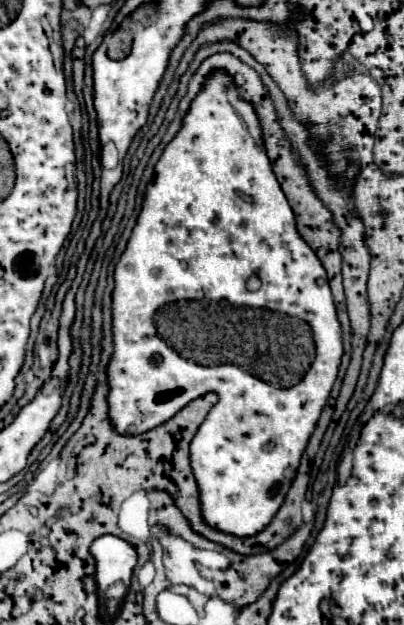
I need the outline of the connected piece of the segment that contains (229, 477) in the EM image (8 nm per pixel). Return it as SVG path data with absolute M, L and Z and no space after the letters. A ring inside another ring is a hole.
M216 71L216 73L212 73L212 75L210 75L210 77L208 77L208 81L206 81L206 85L204 85L204 89L202 89L202 91L200 91L200 93L198 93L198 97L196 97L196 99L194 99L194 101L192 101L192 105L190 105L190 111L188 111L188 115L186 115L186 117L184 117L184 125L182 125L182 129L180 129L180 131L178 131L178 135L176 135L176 137L174 137L174 139L172 139L172 141L170 141L170 145L168 145L168 147L166 147L166 149L164 149L164 153L162 153L162 157L160 157L160 161L158 161L158 165L156 165L156 166L155 166L155 178L154 178L154 181L153 181L153 185L148 185L148 186L147 186L147 189L146 189L146 199L144 199L144 205L142 205L142 211L140 211L140 217L138 217L138 223L136 223L136 227L134 227L134 231L132 231L132 237L130 237L130 241L128 241L128 247L126 247L126 251L124 251L124 253L122 253L122 257L120 257L120 261L118 261L118 265L116 265L116 271L114 271L114 281L116 281L116 287L114 287L114 293L112 293L112 313L114 313L114 321L112 321L112 331L114 331L114 355L112 355L112 359L110 359L110 365L108 365L108 383L110 383L110 395L108 395L108 405L110 405L110 419L112 419L112 423L114 423L114 427L116 427L116 431L118 431L118 433L122 433L122 435L138 435L138 433L146 433L146 431L150 431L150 429L154 429L154 427L158 427L158 425L162 425L162 423L164 423L164 421L168 421L168 417L174 417L174 415L176 415L176 411L180 411L180 407L184 407L184 403L188 403L188 401L192 401L192 399L198 399L198 395L204 395L204 393L210 393L210 391L212 391L212 393L216 393L216 395L218 395L218 402L217 402L217 403L216 403L216 404L215 404L215 405L214 405L214 406L213 406L213 407L212 407L212 409L210 409L210 412L209 412L209 413L208 413L208 417L206 417L206 419L204 419L204 423L202 423L202 425L200 425L200 429L198 429L198 433L196 433L196 435L194 435L194 438L193 438L193 439L192 439L192 442L191 442L191 443L190 443L190 464L191 464L191 467L192 467L192 472L193 472L193 475L194 475L194 477L196 477L196 481L198 481L198 489L200 489L200 503L202 503L202 515L204 515L204 519L206 519L206 523L208 523L208 525L212 525L212 527L216 527L216 529L220 529L220 531L224 531L224 533L232 533L232 535L236 535L236 537L250 537L250 535L256 535L256 533L260 533L260 531L262 531L262 529L264 529L264 527L266 527L266 525L268 525L268 523L270 523L270 521L272 521L272 517L274 517L274 515L276 515L276 511L278 511L278 509L280 509L280 505L282 505L282 503L284 503L284 497L286 497L286 493L288 493L288 489L290 489L290 485L292 485L292 479L294 479L294 477L292 477L292 475L294 475L294 473L296 473L296 469L298 469L298 465L300 465L300 459L302 459L302 453L304 453L304 449L306 449L306 445L308 445L308 439L310 439L310 435L312 435L312 433L314 433L314 429L316 429L316 423L318 423L318 419L320 419L320 413L322 413L322 409L324 409L324 405L326 405L326 401L328 401L328 397L330 397L330 391L332 391L332 385L334 385L334 381L336 381L336 375L338 375L338 367L340 367L340 364L341 364L341 359L342 359L342 333L341 333L341 325L340 325L340 321L338 321L338 319L336 319L336 307L334 307L334 301L332 301L332 293L330 293L330 287L328 287L328 277L326 277L326 271L324 271L324 267L322 267L322 263L320 263L320 261L318 261L318 257L316 257L316 253L314 253L314 251L312 251L312 249L310 249L310 247L308 247L308 243L306 243L306 241L304 241L304 239L302 239L302 237L300 237L300 235L298 235L298 231L296 231L296 221L294 221L294 213L292 213L292 209L290 209L290 205L288 205L288 201L286 201L286 197L284 197L284 193L282 193L282 189L280 189L280 185L278 185L278 181L276 181L276 177L274 177L274 173L272 173L272 165L270 165L270 161L268 161L268 155L266 155L266 149L264 149L264 141L262 141L262 129L260 129L260 123L258 123L258 117L256 117L256 113L254 113L254 107L252 107L252 105L250 105L250 103L248 103L248 101L244 101L244 99L242 99L242 97L240 97L240 95L238 95L238 89L236 89L236 85L234 85L234 81L232 81L232 77L230 77L230 75L226 75L226 73L224 73L224 71ZM250 275L258 275L258 277L260 277L260 281L262 281L262 287L260 287L260 289L258 289L258 291L248 291L248 289L246 289L246 279L248 279L248 277L250 277ZM276 371L278 371L278 373L280 373L280 375L282 375L282 381L284 381L284 387L290 387L290 388L281 388L281 387L275 387L275 386L272 386L272 385L264 385L264 381L266 381L266 383L276 383Z

